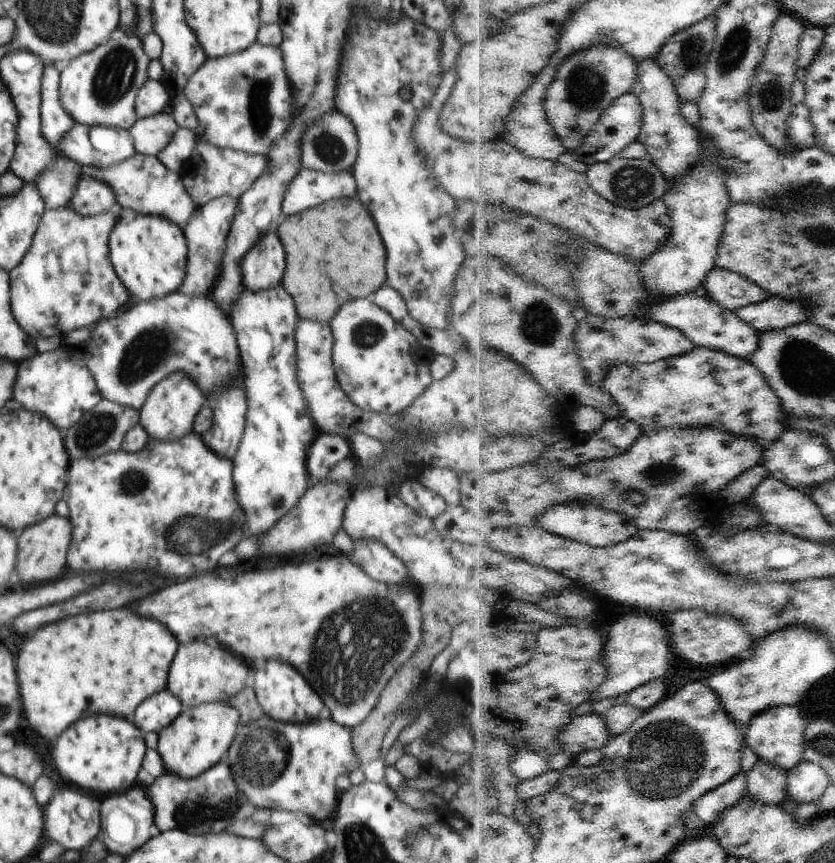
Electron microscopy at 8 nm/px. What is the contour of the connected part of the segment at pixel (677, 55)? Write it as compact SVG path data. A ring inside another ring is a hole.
M718 14L706 18L704 22L696 22L694 26L682 30L674 38L670 38L668 44L662 49L658 62L662 68L677 83L678 92L681 95L681 102L700 102L706 94L709 85L709 62L717 42L718 36Z

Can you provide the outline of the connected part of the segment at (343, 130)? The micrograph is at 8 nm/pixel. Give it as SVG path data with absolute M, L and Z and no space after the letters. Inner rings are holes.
M330 112L318 118L312 126L306 128L306 134L302 134L302 150L300 150L300 160L302 167L318 172L342 172L352 168L356 160L356 150L358 150L358 138L352 122L340 114L340 112Z

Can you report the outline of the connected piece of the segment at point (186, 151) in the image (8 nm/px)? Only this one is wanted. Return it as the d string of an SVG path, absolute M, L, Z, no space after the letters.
M179 127L172 140L164 150L157 154L157 157L168 170L179 173L182 170L182 166L184 166L184 162L192 156L195 142L196 133L193 130Z

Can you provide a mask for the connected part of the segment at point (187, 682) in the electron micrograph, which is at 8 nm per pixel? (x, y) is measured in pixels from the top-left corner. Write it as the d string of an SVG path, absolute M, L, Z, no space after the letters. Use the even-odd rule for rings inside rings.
M198 638L177 648L169 668L166 689L180 700L184 709L189 709L210 702L227 702L250 682L248 663L241 656Z

